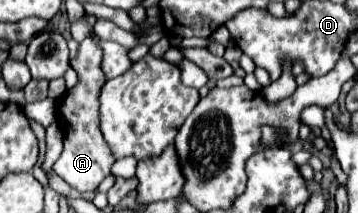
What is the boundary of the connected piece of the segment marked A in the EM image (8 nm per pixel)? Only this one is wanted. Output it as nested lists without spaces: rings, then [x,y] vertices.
[[[87,37],[79,45],[79,57],[71,61],[71,67],[79,75],[79,83],[73,89],[65,91],[65,95],[57,101],[57,121],[63,127],[65,149],[57,159],[57,163],[53,165],[53,171],[79,193],[95,191],[99,183],[111,173],[111,165],[115,161],[111,157],[111,149],[107,149],[107,143],[99,133],[99,99],[97,97],[99,97],[99,89],[105,83],[103,71],[101,71],[101,55],[103,55],[101,49],[91,37]]]

